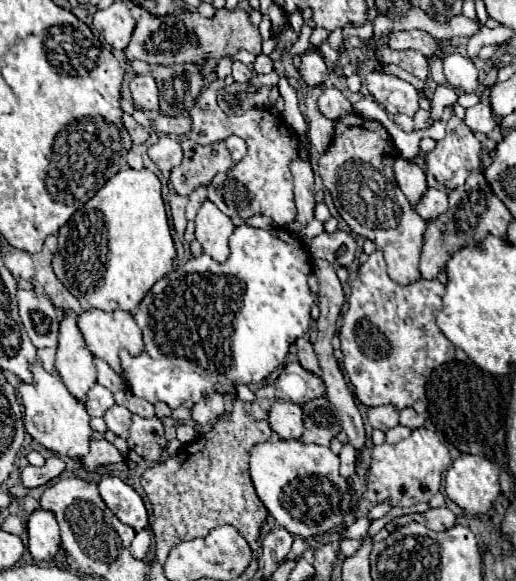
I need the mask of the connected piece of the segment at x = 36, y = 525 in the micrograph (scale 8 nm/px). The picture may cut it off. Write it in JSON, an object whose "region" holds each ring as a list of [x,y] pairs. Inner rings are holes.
{"region":[[[38,508],[28,516],[28,550],[34,560],[52,560],[60,550],[60,528],[52,510]]]}

